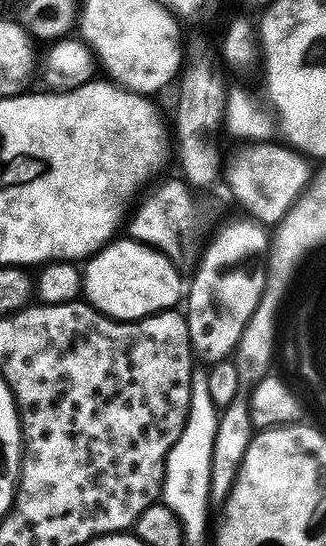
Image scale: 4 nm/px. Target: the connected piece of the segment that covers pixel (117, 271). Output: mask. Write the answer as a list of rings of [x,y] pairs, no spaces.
[[[130,237],[123,238],[86,260],[82,268],[86,302],[122,323],[136,323],[163,311],[176,310],[185,299],[185,279],[183,283],[180,268],[162,251],[137,243]]]

